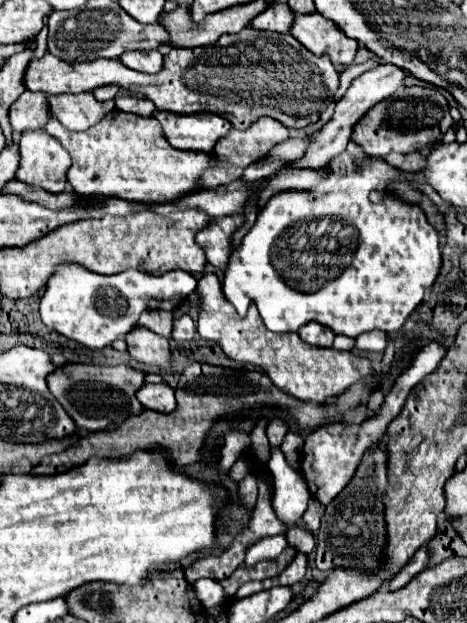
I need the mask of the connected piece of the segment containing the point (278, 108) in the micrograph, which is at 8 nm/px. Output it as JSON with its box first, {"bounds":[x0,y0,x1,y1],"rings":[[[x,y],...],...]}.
{"bounds":[24,27,340,131],"rings":[[[252,27],[240,31],[236,43],[226,47],[170,47],[164,55],[162,71],[154,75],[132,71],[118,59],[66,63],[50,53],[42,59],[32,59],[24,75],[28,91],[42,91],[48,95],[94,91],[96,87],[112,83],[132,95],[150,99],[160,111],[172,111],[178,115],[208,111],[228,119],[232,127],[240,131],[248,129],[262,115],[278,119],[284,127],[294,131],[308,129],[318,123],[320,113],[334,101],[340,87],[338,71],[328,55],[314,55],[290,33],[266,33]]]}

